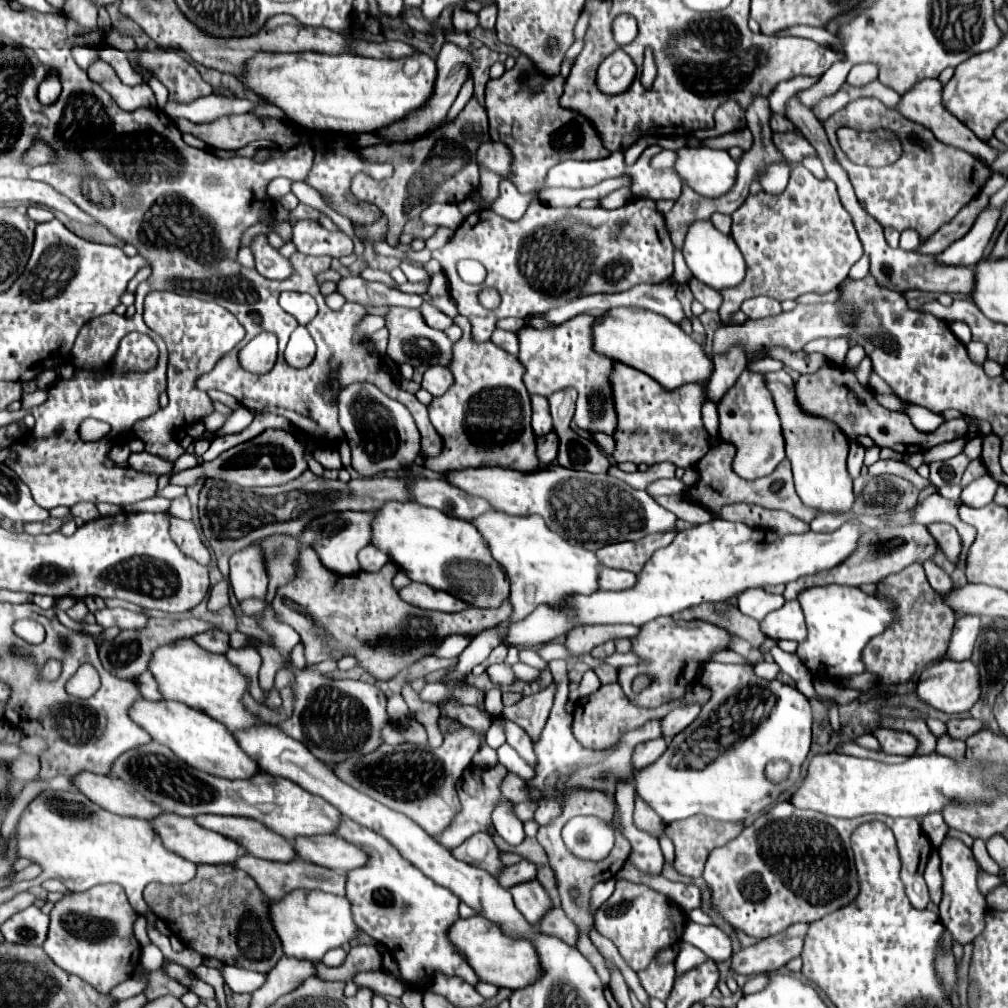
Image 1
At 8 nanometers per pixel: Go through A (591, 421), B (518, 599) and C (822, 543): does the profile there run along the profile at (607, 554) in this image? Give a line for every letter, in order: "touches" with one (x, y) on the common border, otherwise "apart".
A: apart
B: touches (599, 559)
C: touches (654, 552)

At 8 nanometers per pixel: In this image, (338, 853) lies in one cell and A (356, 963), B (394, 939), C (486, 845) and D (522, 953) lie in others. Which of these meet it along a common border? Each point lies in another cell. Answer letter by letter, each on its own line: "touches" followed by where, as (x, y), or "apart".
A: apart
B: touches (358, 847)
C: apart
D: apart

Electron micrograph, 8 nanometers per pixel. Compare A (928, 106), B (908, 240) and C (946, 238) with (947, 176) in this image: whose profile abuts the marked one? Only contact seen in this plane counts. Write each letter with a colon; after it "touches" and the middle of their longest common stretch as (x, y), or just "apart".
A: touches (942, 141)
B: touches (914, 229)
C: touches (951, 219)

